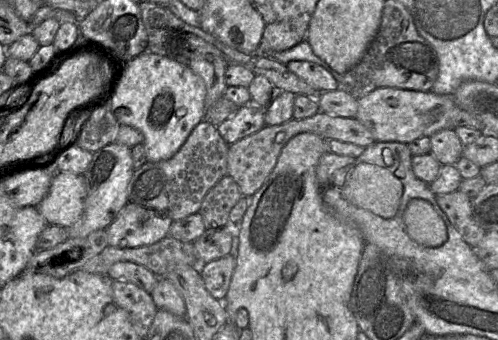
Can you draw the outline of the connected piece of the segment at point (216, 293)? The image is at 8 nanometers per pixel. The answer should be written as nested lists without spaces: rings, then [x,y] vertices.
[[[233,255],[200,264],[200,274],[208,292],[217,300],[224,301],[237,265]]]

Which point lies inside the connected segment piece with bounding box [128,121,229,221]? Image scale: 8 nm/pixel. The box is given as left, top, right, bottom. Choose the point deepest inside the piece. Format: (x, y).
(175, 188)

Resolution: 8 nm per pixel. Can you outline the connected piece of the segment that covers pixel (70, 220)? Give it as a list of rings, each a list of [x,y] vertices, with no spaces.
[[[56,172],[48,193],[36,207],[48,225],[70,227],[82,215],[85,198],[83,175]]]

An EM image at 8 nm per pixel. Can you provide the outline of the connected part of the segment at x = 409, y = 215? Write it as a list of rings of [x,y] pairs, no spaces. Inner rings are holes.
[[[412,200],[404,212],[404,226],[409,238],[423,248],[437,248],[448,239],[446,222],[454,226],[448,216],[441,216],[426,200]]]

